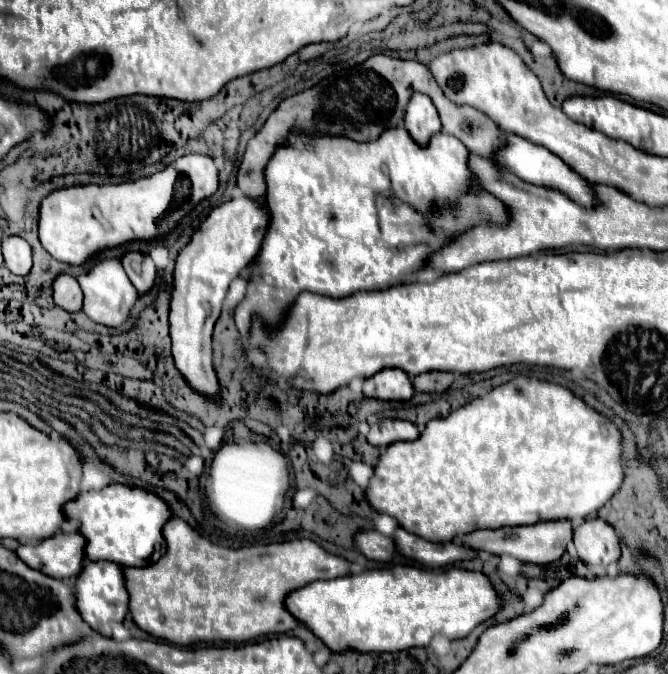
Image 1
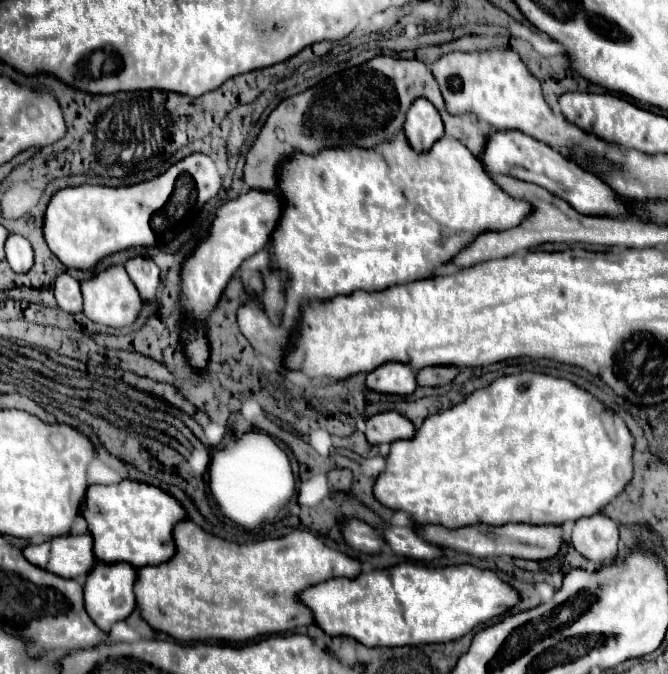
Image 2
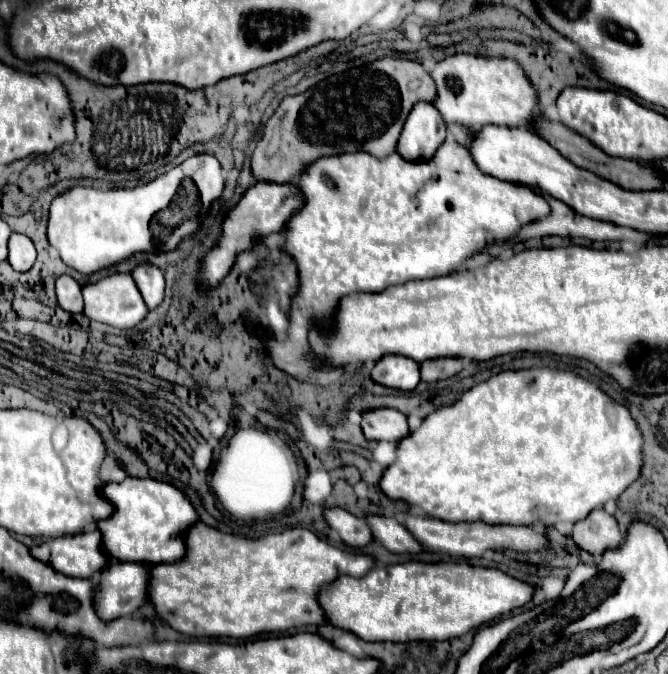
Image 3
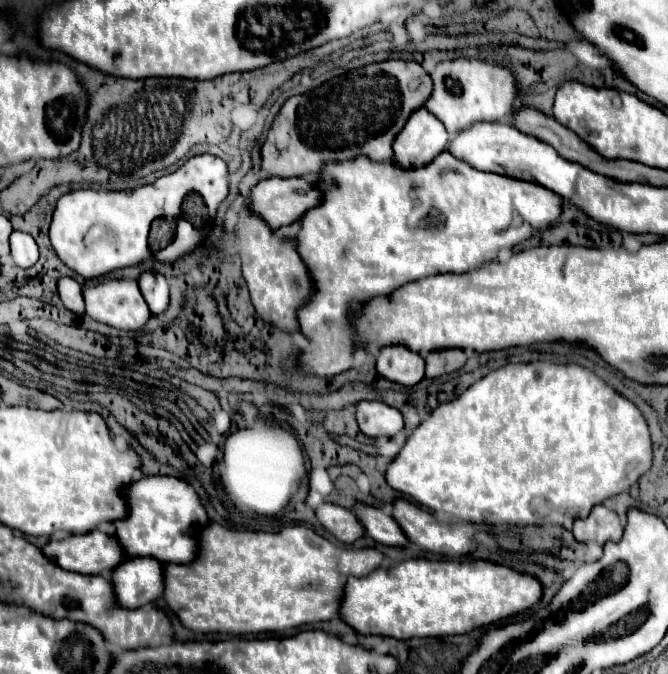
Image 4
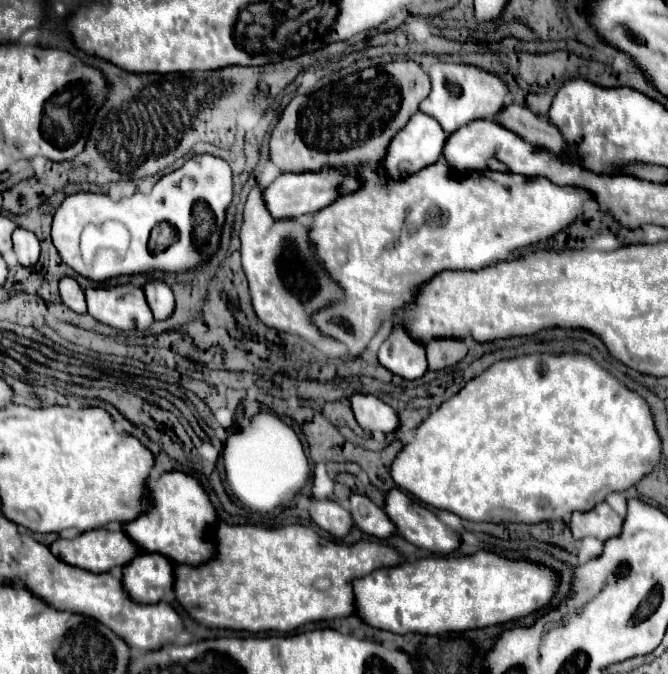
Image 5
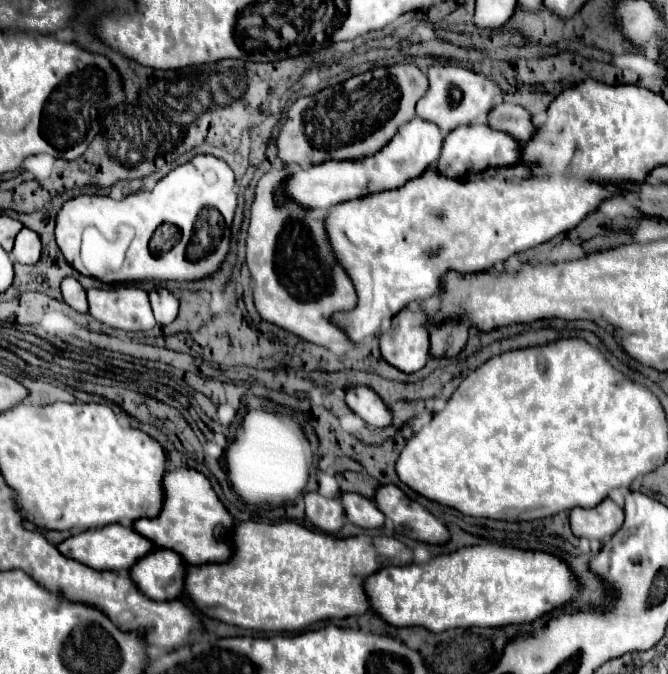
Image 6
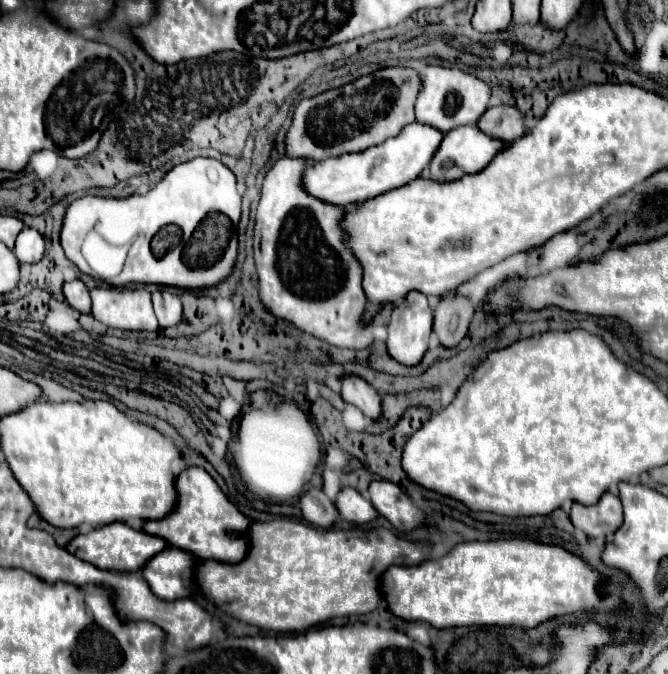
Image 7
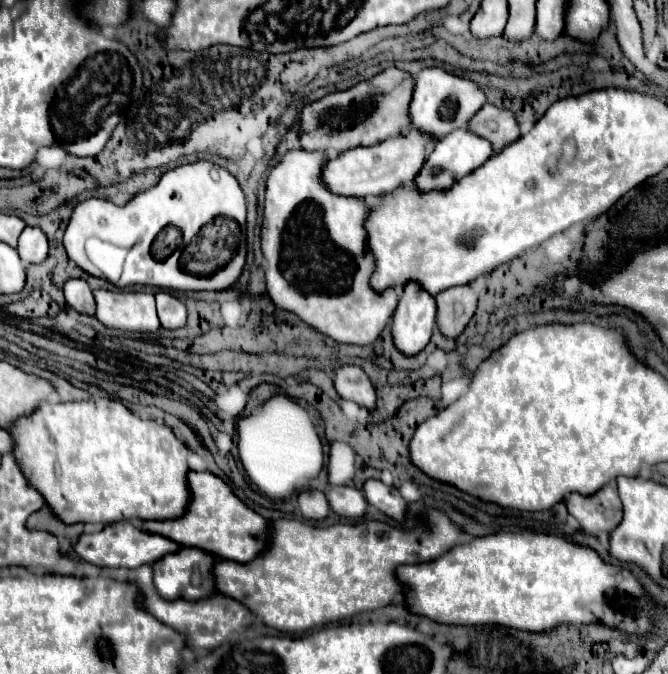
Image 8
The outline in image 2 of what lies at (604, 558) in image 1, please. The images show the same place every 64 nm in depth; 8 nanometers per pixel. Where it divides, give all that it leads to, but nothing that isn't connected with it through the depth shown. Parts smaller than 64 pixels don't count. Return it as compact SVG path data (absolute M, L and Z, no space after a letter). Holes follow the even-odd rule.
M604 514L580 518L572 530L572 546L596 564L618 556L618 526Z

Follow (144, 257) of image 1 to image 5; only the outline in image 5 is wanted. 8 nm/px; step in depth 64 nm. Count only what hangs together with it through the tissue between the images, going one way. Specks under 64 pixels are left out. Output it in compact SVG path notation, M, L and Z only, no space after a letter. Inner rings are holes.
M148 282L144 286L146 300L156 320L168 320L174 314L174 294L166 282Z

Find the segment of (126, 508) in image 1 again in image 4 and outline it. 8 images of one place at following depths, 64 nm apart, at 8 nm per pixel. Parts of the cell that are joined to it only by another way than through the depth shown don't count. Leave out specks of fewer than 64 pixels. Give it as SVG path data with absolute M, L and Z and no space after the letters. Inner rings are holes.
M142 476L126 488L128 518L116 520L116 536L128 558L152 556L162 564L188 564L196 558L196 530L208 524L206 510L190 482L176 476Z

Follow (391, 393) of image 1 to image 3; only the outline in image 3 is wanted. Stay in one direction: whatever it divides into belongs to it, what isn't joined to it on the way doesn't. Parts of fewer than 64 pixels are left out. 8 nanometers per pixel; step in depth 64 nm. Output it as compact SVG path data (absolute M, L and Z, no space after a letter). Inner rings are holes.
M388 354L374 364L370 376L374 382L390 388L414 390L414 386L420 382L420 364L400 354Z

